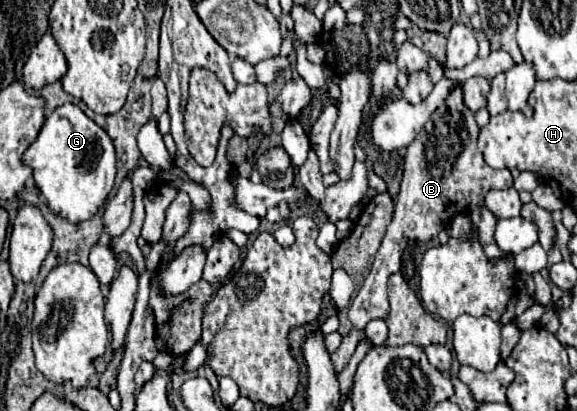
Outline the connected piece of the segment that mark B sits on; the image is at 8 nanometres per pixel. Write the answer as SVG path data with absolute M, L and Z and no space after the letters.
M461 86L449 94L449 100L445 100L443 108L439 108L433 118L433 128L421 130L419 136L407 146L401 192L395 202L393 220L387 228L385 240L375 256L369 276L349 304L349 320L353 328L343 338L341 346L331 354L337 372L349 364L357 344L365 338L365 326L371 320L385 320L389 316L387 278L401 270L401 252L405 250L407 240L413 238L429 242L431 238L437 238L439 230L445 228L457 214L469 214L473 208L481 208L485 192L489 192L489 188L513 186L511 172L507 168L497 170L487 166L481 152L477 150L479 126L473 112L469 112L469 108L463 104Z

